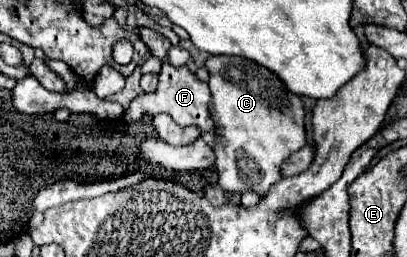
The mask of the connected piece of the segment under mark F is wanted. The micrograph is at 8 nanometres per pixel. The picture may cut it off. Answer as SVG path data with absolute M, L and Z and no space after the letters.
M140 29L140 33L142 33L142 41L148 45L150 53L162 61L160 83L158 83L158 89L154 93L138 95L136 99L132 99L130 107L122 115L122 121L124 123L134 123L134 121L140 121L142 117L154 117L158 113L168 113L182 127L196 125L198 129L212 133L214 125L212 125L212 119L210 119L210 113L208 113L208 107L210 107L210 89L208 89L208 85L198 81L196 75L188 67L174 67L174 65L168 63L168 49L172 47L168 39L164 39L162 35L158 35L150 29Z

